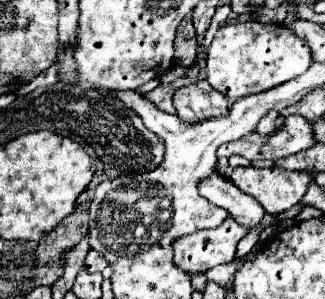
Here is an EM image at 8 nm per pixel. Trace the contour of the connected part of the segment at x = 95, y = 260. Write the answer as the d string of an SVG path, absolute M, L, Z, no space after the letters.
M90 249L88 257L86 257L86 269L94 273L94 271L102 271L104 267L108 267L108 261L102 257L102 253Z

